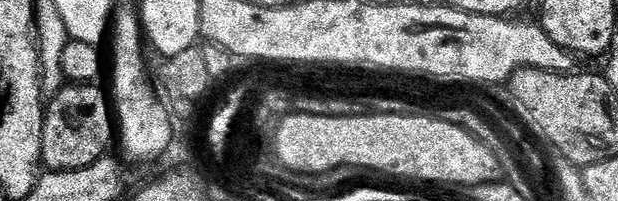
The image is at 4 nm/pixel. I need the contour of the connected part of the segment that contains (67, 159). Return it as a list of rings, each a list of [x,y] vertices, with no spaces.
[[[71,83],[64,85],[56,95],[50,96],[45,107],[43,117],[43,150],[42,166],[47,171],[63,171],[85,169],[93,165],[95,161],[106,156],[109,149],[107,146],[113,143],[113,109],[109,104],[108,96],[99,88],[99,85],[89,83]]]

